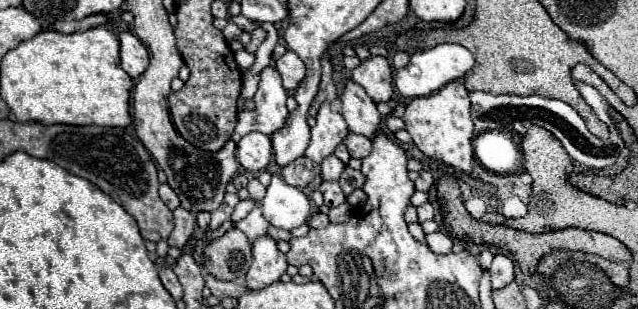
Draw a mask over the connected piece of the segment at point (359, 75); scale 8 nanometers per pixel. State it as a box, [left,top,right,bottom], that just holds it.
[352,56,392,102]

